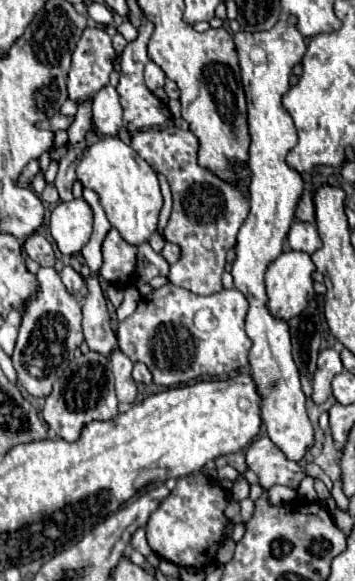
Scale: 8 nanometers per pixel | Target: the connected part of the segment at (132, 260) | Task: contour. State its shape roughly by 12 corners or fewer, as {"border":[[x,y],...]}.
{"border":[[117,230],[103,242],[101,278],[125,288],[135,274],[137,248]]}

